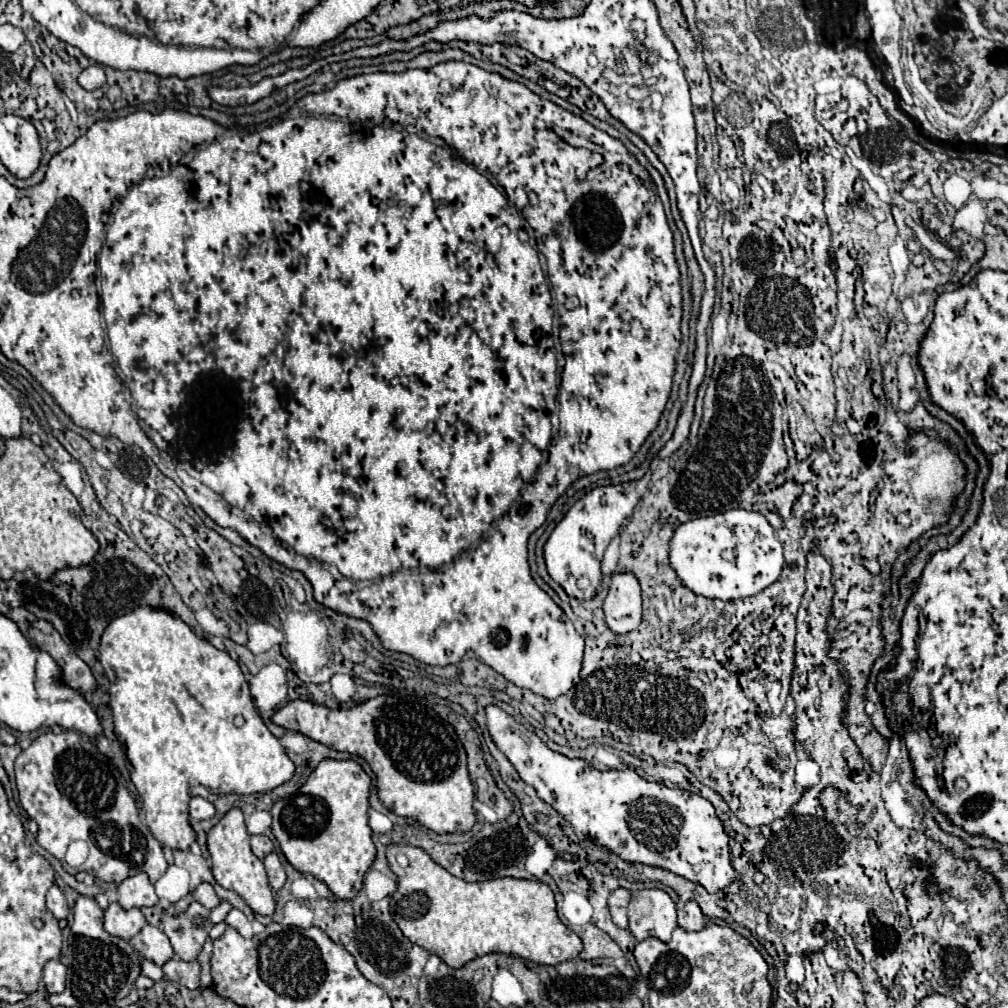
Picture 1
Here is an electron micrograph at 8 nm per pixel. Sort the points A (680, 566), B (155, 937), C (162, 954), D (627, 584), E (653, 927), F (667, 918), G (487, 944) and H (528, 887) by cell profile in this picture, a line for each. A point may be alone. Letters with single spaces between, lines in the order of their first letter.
A
B C
D
E F
G H

